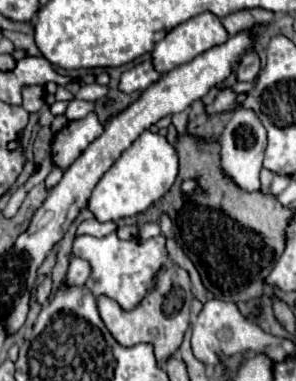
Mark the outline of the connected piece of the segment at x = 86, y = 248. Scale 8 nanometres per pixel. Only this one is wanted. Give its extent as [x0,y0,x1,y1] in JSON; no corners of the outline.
[73,233,169,309]

